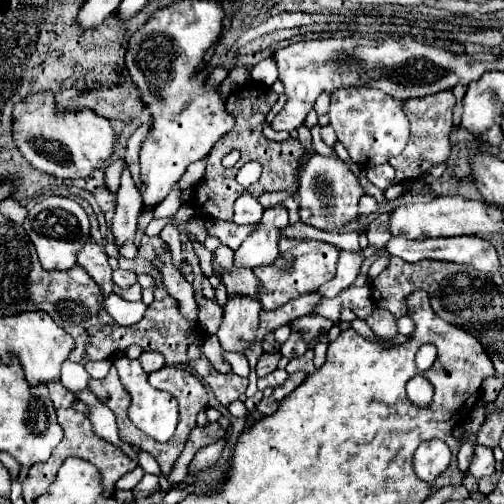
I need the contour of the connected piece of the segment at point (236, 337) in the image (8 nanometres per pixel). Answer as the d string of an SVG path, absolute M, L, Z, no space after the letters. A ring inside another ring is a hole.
M229 298L217 338L223 350L245 354L255 346L261 304L251 298Z

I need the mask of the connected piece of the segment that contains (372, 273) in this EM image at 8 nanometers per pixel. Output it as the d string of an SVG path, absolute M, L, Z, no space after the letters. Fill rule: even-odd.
M381 255L377 260L371 265L368 276L369 280L372 282L389 264L389 256Z

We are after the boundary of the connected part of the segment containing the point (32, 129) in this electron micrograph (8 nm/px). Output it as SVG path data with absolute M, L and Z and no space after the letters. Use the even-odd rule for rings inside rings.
M39 92L25 98L13 110L13 138L21 154L37 168L57 178L87 178L93 170L105 166L113 152L117 134L111 122L91 110L61 112L55 110L53 94Z

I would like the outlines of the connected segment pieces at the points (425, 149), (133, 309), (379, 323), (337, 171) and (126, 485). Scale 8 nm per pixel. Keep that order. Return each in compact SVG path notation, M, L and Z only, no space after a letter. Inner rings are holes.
M451 90L425 96L425 98L413 98L403 104L403 112L409 118L411 124L411 136L405 146L405 150L397 156L391 158L389 164L395 168L397 176L395 182L405 182L405 180L417 180L429 172L429 168L443 164L449 154L451 154L451 142L449 142L449 132L453 126L453 106L455 106L455 96Z
M111 294L111 298L107 298L105 306L111 312L111 316L115 318L115 322L121 326L137 324L147 310L147 306L143 302L127 302L117 294Z
M375 308L375 312L365 320L369 324L369 328L381 336L381 338L395 338L399 332L397 332L397 320L391 316L391 312L387 312L385 308Z
M315 154L299 172L297 194L299 194L299 214L303 222L319 230L335 230L339 226L345 226L357 216L357 202L363 196L363 188L341 160Z
M141 467L128 472L122 476L116 483L118 490L132 490L143 478L145 472Z

